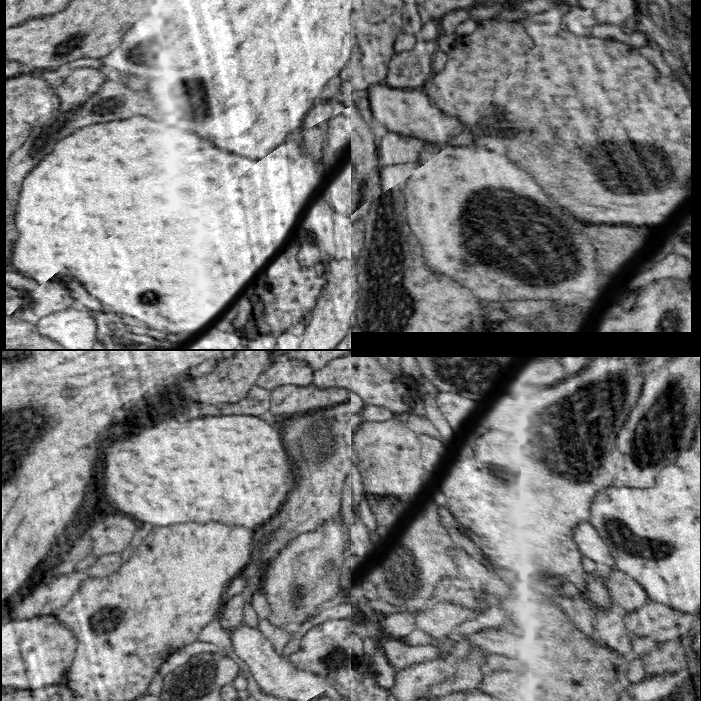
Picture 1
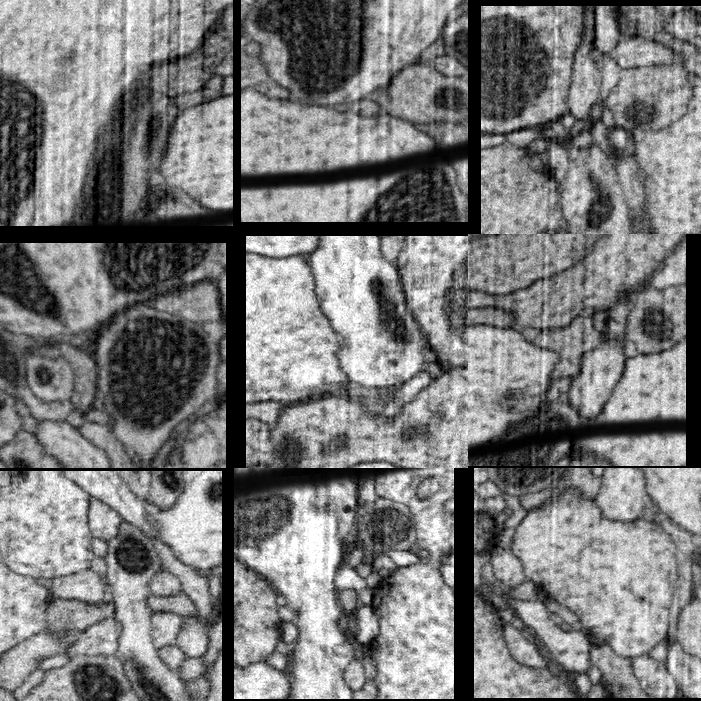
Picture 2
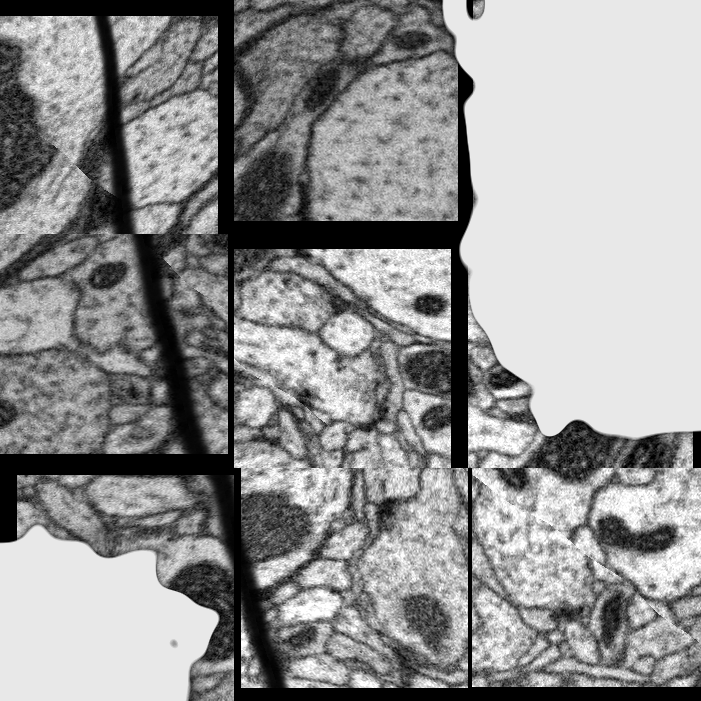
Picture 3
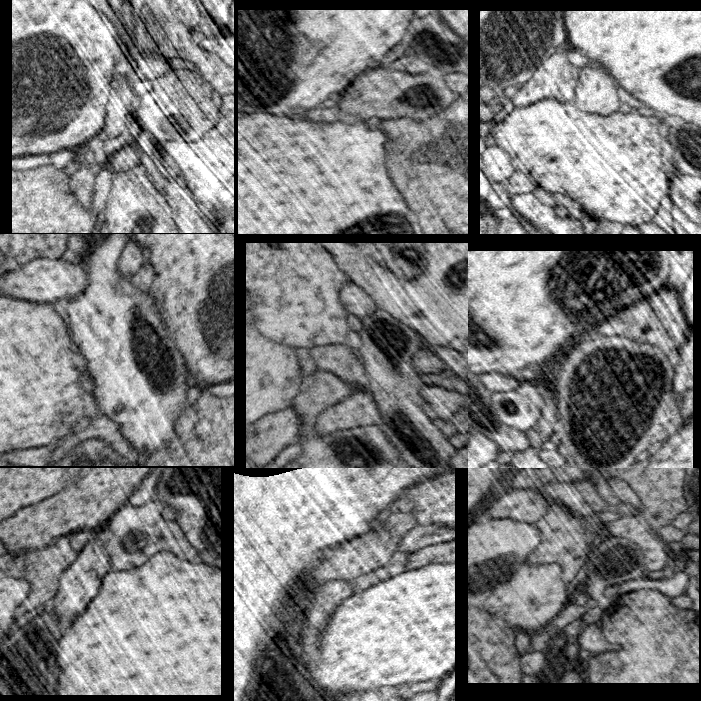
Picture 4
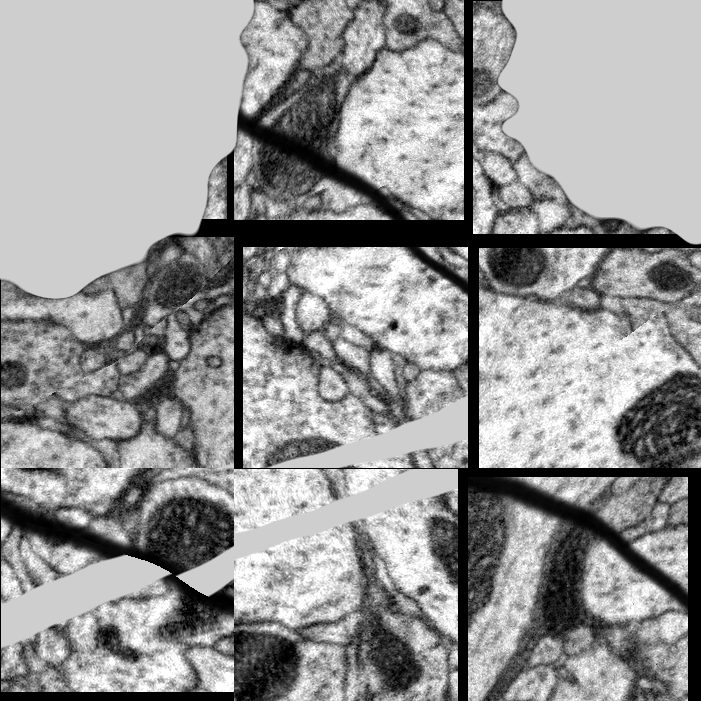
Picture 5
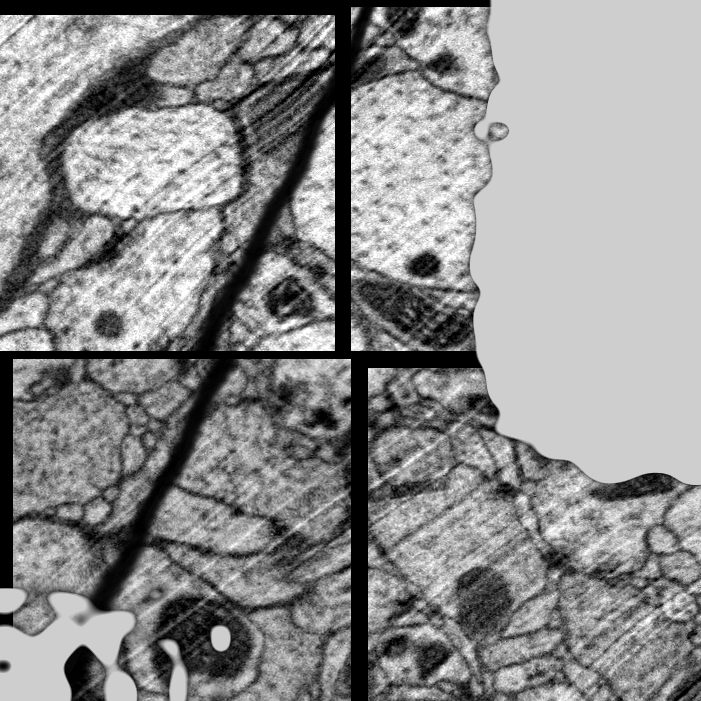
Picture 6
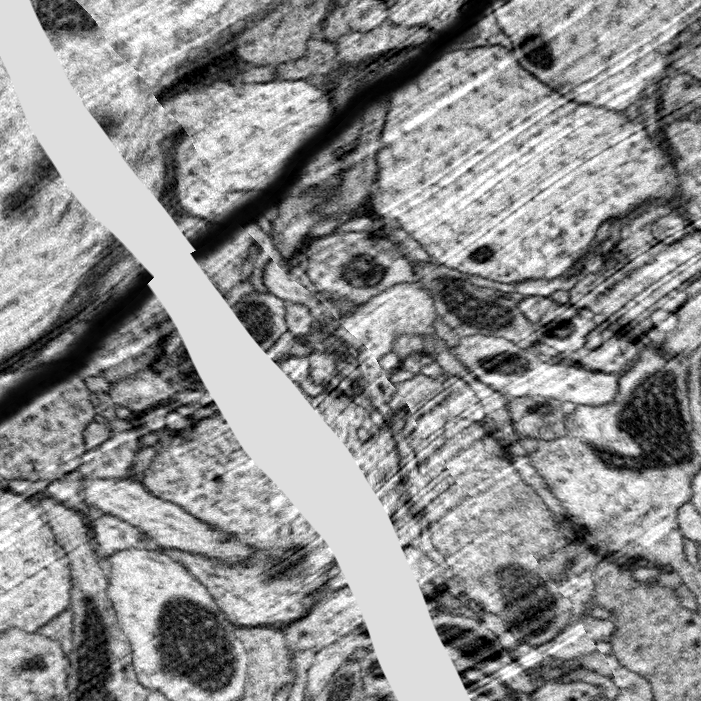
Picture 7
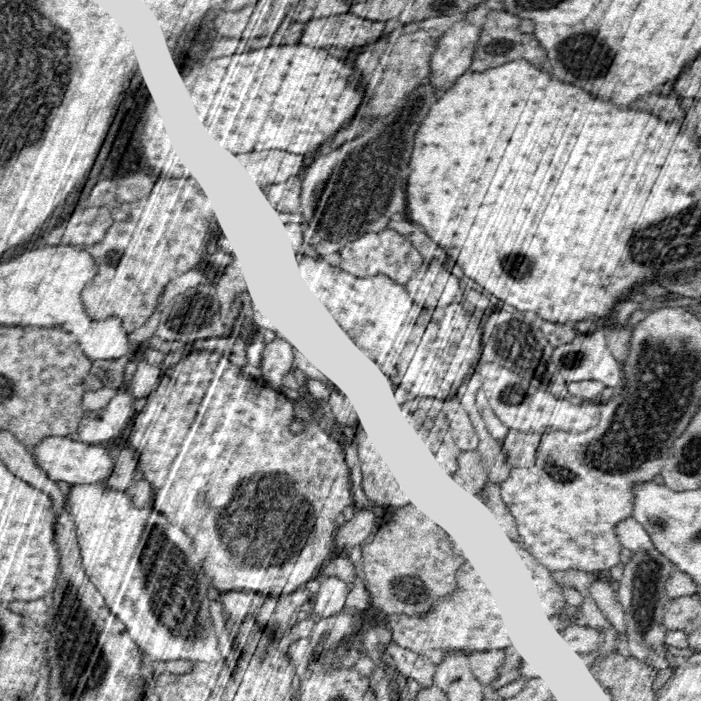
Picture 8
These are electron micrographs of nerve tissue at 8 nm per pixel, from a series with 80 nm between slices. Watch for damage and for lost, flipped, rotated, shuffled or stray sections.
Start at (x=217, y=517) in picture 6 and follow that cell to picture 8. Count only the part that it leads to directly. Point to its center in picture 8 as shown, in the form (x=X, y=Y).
(x=61, y=459)

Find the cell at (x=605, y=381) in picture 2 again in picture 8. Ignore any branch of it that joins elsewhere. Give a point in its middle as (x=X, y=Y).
(x=453, y=53)

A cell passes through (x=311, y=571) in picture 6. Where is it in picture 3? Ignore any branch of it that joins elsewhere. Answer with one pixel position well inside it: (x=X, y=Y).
(x=342, y=544)

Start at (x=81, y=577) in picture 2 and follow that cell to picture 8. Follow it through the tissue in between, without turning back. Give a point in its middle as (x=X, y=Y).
(x=609, y=601)

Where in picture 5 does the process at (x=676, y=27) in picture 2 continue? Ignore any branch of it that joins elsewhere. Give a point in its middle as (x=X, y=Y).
(x=191, y=547)

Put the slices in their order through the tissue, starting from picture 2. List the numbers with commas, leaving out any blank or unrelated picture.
2, 4, 5, 8, 3, 1, 7, 6

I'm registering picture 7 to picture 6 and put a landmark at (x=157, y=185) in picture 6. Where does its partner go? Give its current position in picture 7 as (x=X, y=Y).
(x=233, y=163)

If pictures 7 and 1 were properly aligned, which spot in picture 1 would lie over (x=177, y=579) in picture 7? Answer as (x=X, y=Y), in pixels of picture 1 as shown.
(x=494, y=176)

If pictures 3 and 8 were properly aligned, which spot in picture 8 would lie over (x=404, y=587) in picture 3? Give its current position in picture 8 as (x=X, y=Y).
(x=398, y=572)

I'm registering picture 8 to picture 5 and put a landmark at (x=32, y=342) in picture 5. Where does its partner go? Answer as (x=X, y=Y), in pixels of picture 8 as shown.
(x=33, y=355)

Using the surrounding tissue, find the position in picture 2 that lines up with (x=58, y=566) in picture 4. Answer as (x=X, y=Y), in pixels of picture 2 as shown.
(x=579, y=344)

